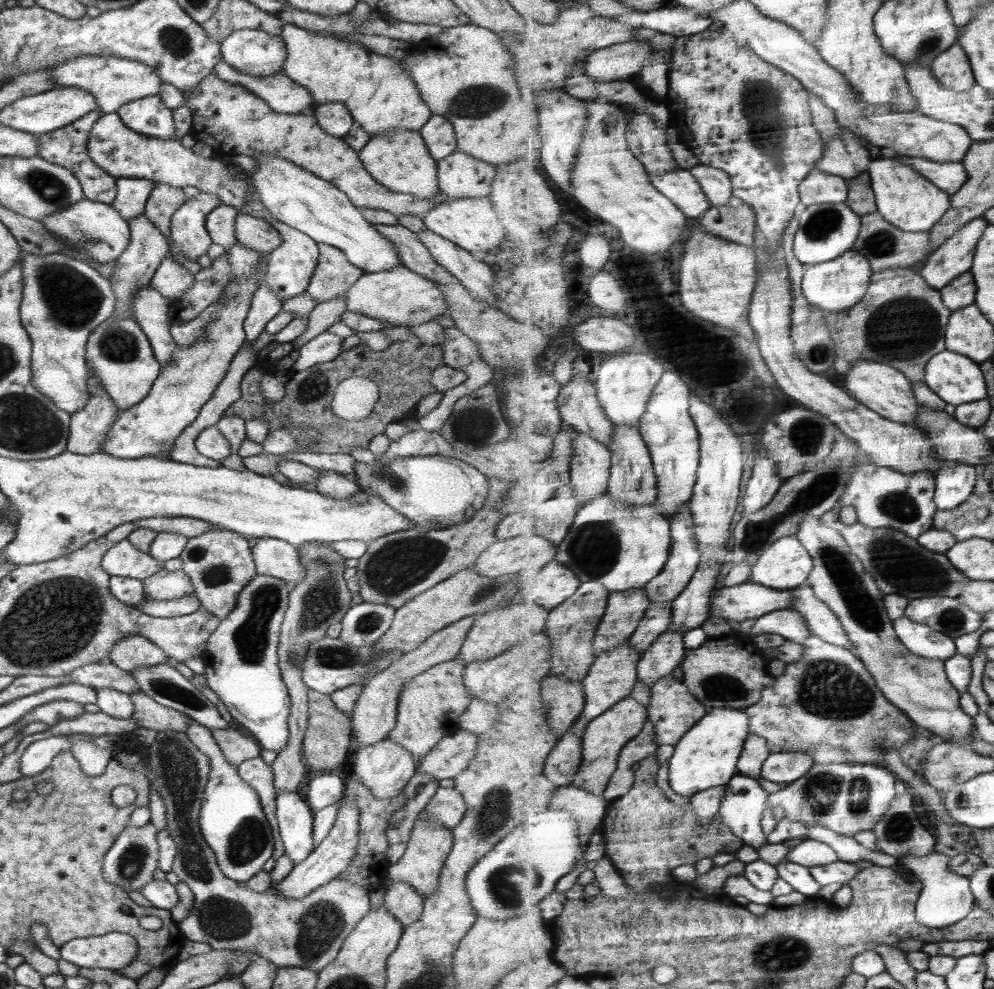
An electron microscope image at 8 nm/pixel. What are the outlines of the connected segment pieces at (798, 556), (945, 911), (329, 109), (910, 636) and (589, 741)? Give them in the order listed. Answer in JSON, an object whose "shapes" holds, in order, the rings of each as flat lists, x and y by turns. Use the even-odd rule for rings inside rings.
{"shapes":[[[796,535,770,545,753,566,752,582,774,589,795,589,809,580,815,558]],[[934,853,924,858,907,856,899,860,900,865,914,871,924,881,925,888,917,904,917,919,922,924,932,928,945,928,962,922,971,913,972,907,976,905,975,894,971,891,971,878,950,870,951,856]],[[339,102,317,104,314,116,318,126,321,126,327,134,338,138,346,136,355,123,346,105]],[[909,616,899,618,895,621,895,626,898,636,917,655,947,661,959,653,957,642,952,637,923,622,916,622]],[[631,695,619,702,613,709,608,710,606,714,598,717,596,721,593,721,585,734,585,761,571,784,589,790,594,794,604,794,610,786,614,772,618,770,620,754,626,745,645,729,649,719,648,706]]]}

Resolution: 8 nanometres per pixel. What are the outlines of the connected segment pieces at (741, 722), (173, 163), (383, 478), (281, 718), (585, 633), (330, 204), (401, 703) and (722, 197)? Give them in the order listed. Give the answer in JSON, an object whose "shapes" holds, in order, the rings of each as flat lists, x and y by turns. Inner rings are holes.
{"shapes":[[[715,708,677,744,671,762,671,785,678,794,694,797,716,786,728,785,740,774,739,763,751,735,751,716,745,709]],[[117,112,103,114,94,124,87,138,87,154,103,171,114,178,137,178,146,181,163,182,170,186,196,186,208,194,221,199,221,204,231,206,240,213,249,200,249,190,243,176,224,161,220,155,209,159,194,154,191,148,182,146,178,139,160,140,134,133,124,126]],[[436,455,392,459,382,463,379,456,368,465,354,462,354,482,364,490,370,490,403,514,408,520,416,522,424,530,446,528,468,522,483,507,488,494,487,478,458,458]],[[257,574,238,594,234,610,210,634,203,653,207,685,226,705,234,722,254,734,262,749,277,754,287,745,290,734,287,720,291,700,282,680,277,646,291,589,275,576]],[[600,580,588,581,581,585,578,592,569,600,551,612,547,635,553,642,552,661,554,666,549,676,567,678,567,680,584,680,596,662,599,654,594,646,594,639,602,624,613,593]],[[258,155,257,161,257,167,251,172,251,184,273,218,307,234,318,244,324,243,339,248,350,264,361,268,364,272,375,273,402,265,392,243,371,226,371,222,363,217,361,210,354,206,346,194,336,188,336,185,318,178,310,171,278,155]],[[458,661,441,662,405,682,398,697,396,724,388,739,406,748,416,761,432,750,441,738,459,730,459,718,473,698,463,681,464,667]],[[696,164,691,171,697,175,713,206,728,204,735,195,732,175,722,167]]]}

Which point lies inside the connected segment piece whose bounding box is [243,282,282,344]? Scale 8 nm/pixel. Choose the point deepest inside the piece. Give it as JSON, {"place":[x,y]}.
{"place":[264,306]}

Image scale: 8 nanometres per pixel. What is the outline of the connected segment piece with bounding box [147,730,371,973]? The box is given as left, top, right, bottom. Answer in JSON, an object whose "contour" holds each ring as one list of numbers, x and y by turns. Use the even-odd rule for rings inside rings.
{"contour":[[163,730,158,732,154,740,147,752,148,766,155,774,155,780,150,780,150,788,156,789,161,794,160,800,166,808,166,828,170,832,170,838,176,844,177,853,172,871,181,882,191,888,195,896,189,915,182,922,177,923,181,934,190,941,204,942,215,950,250,951,255,954,255,957,265,958,279,967,297,966,319,973,336,958,348,935,368,914,371,908,369,891,342,879,332,879,302,900,285,898,277,889,277,884,282,882,294,868,292,860,286,858,286,854,277,859,276,867,270,872,272,883,266,892,254,892,227,878,218,867,214,851,208,847,200,833,199,814,203,790,209,777,209,758,197,749,186,732]]}

